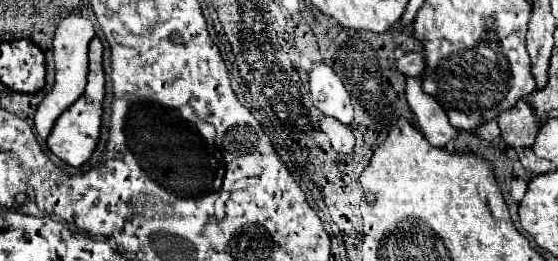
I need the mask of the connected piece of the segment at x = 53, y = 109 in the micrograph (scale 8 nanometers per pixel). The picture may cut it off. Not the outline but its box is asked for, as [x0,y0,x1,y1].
[35,17,95,139]

